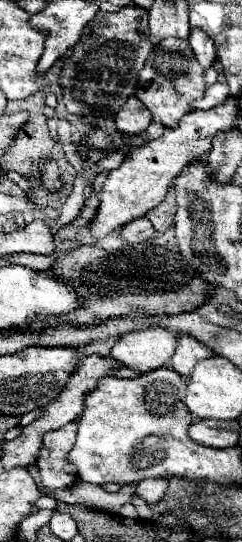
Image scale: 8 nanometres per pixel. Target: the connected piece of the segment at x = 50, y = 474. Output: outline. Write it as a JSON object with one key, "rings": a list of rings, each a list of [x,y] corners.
{"rings":[[[69,422],[59,430],[51,430],[43,434],[43,444],[37,456],[37,470],[43,484],[51,490],[55,488],[71,488],[77,480],[75,466],[67,462],[67,454],[75,444],[77,422]]]}

